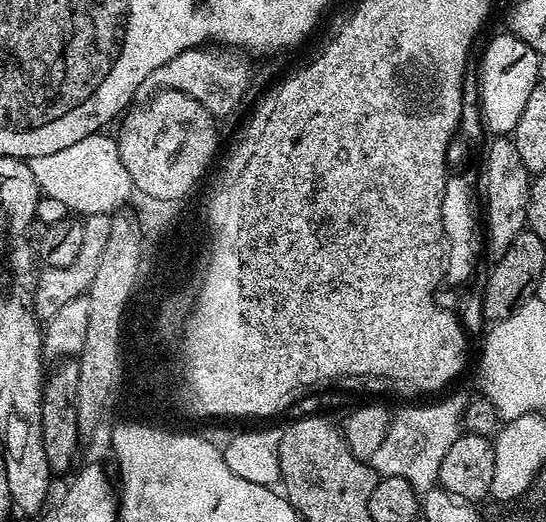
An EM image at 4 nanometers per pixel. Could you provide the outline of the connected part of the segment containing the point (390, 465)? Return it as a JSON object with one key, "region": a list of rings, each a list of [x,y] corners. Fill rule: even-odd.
{"region":[[[447,399],[444,403],[427,403],[424,407],[407,407],[404,411],[399,412],[396,410],[387,430],[385,441],[381,441],[377,453],[373,453],[373,457],[369,460],[375,469],[376,476],[401,477],[405,481],[409,481],[409,485],[413,485],[413,489],[420,493],[434,489],[439,481],[441,460],[445,458],[445,453],[449,453],[449,445],[453,445],[453,441],[457,441],[457,437],[461,433],[464,406],[464,400]]]}

